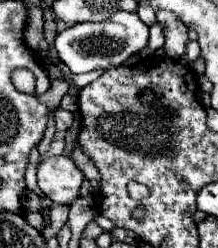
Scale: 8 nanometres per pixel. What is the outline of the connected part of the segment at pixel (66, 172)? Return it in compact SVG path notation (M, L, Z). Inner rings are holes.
M47 157L37 167L39 189L55 203L55 205L71 205L79 195L79 187L83 183L83 171L69 157Z

